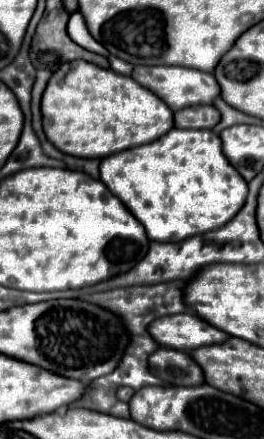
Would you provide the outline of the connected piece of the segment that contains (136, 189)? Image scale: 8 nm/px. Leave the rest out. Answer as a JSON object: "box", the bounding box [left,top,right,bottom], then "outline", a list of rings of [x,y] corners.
{"box":[101,127,247,241],"outline":[[[173,127],[161,139],[101,159],[101,181],[145,227],[151,241],[185,241],[223,227],[247,199],[247,183],[229,165],[213,131]]]}

